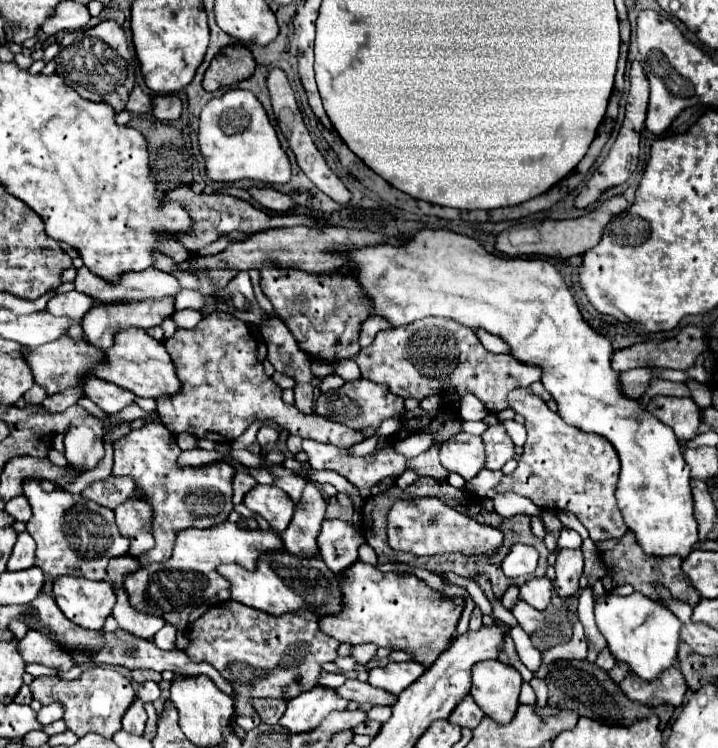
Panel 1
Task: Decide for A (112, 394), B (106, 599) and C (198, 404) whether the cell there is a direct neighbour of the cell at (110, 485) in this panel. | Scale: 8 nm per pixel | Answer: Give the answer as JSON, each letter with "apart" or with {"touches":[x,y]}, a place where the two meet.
{"A":"apart","B":"apart","C":"apart"}

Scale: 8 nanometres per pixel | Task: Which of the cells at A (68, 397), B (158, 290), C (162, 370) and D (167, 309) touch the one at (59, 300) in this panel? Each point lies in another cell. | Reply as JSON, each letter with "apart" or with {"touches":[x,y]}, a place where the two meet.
{"A":"apart","B":{"touches":[85,293]},"C":"apart","D":{"touches":[87,311]}}

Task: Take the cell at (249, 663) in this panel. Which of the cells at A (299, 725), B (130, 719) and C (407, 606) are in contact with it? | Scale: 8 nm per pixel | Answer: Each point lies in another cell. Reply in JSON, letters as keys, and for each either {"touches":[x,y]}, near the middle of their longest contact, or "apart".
{"A":{"touches":[302,693]},"B":"apart","C":{"touches":[325,632]}}

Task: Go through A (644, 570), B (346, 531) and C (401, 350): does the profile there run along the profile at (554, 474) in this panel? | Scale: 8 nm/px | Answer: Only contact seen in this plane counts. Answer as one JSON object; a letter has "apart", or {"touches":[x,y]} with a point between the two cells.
{"A":{"touches":[618,537]},"B":"apart","C":{"touches":[514,389]}}

